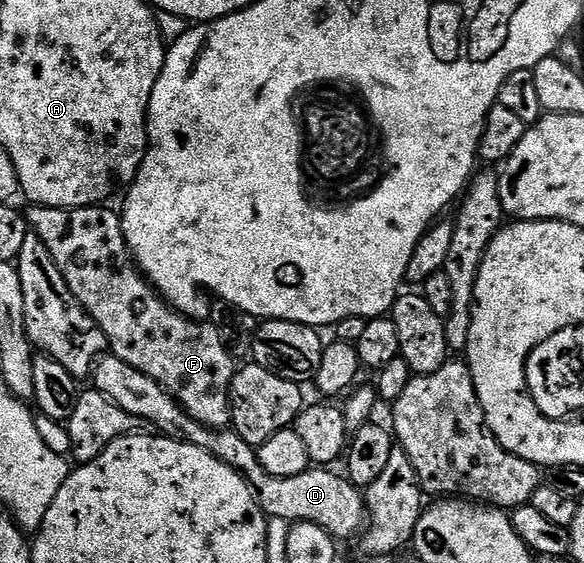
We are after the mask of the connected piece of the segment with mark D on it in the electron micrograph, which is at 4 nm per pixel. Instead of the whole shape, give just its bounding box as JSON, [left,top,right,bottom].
[92,353,368,540]

